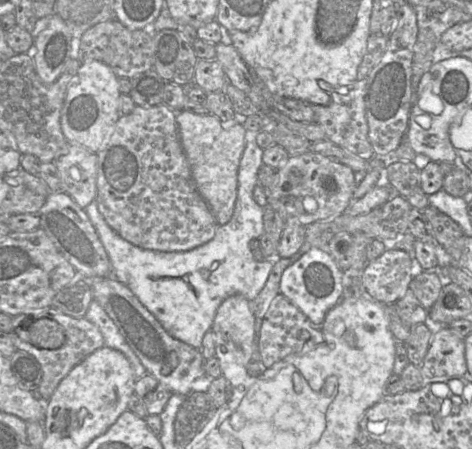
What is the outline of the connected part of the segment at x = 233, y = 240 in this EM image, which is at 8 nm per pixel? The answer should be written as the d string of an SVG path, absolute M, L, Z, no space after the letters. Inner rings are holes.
M256 141L246 143L238 170L237 199L231 219L218 226L210 241L189 251L160 252L142 249L122 238L109 226L99 211L96 199L84 208L107 251L112 265L112 276L133 292L172 337L196 349L202 349L203 337L211 330L220 304L235 294L241 294L250 302L253 301L263 289L272 270L273 260L257 261L249 247L252 239L259 238L264 233L264 207L253 199L253 189L258 184L258 171L263 164L262 156L263 149Z

